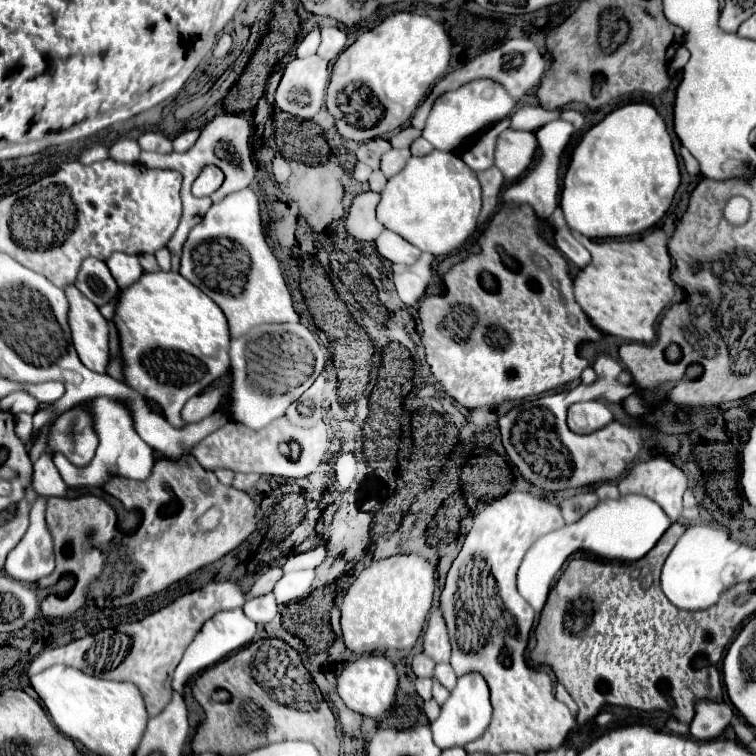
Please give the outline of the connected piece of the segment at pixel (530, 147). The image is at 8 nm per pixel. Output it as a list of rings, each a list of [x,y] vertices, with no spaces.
[[[504,130],[498,136],[494,164],[502,170],[504,178],[518,180],[534,162],[538,152],[538,140],[532,132]]]

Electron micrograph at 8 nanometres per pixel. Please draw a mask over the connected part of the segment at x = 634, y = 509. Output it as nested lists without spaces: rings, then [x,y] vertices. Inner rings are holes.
[[[628,494],[618,500],[598,502],[578,522],[550,532],[532,544],[518,568],[518,592],[536,612],[540,612],[548,600],[556,572],[572,552],[584,550],[608,560],[634,562],[644,558],[654,548],[654,544],[662,538],[670,524],[672,520],[668,518],[668,514],[648,496]]]

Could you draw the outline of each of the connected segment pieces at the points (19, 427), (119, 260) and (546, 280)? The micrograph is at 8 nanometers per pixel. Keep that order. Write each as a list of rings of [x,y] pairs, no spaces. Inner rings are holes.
[[[18,414],[16,416],[16,434],[28,442],[32,438],[32,416],[30,414]]]
[[[112,254],[106,260],[106,264],[118,284],[132,284],[144,272],[138,262],[138,256],[130,256],[130,254]]]
[[[532,208],[498,210],[480,232],[478,244],[478,254],[470,254],[444,274],[444,294],[426,296],[418,306],[426,360],[446,394],[474,410],[538,396],[580,378],[584,368],[590,366],[590,360],[584,360],[582,348],[590,342],[600,342],[604,334],[590,324],[588,316],[574,300],[568,260],[544,236],[544,222]],[[536,254],[548,260],[548,268],[540,268],[534,262]]]

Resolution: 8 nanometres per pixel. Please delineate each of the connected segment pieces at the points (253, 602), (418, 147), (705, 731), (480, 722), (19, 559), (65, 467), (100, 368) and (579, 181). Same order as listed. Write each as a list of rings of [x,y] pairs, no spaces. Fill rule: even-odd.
[[[273,592],[262,594],[262,596],[254,596],[254,598],[246,596],[244,612],[256,624],[268,624],[268,622],[272,622],[272,618],[278,614],[278,604],[276,604]]]
[[[418,138],[418,140],[410,146],[410,150],[412,150],[412,156],[426,156],[426,154],[430,154],[434,148],[432,148],[432,144],[428,144],[428,140]]]
[[[700,702],[700,704],[696,704],[696,708],[698,710],[696,710],[696,716],[690,724],[690,734],[700,742],[716,738],[730,724],[732,710],[724,702],[720,702],[720,704]]]
[[[470,672],[458,678],[456,688],[452,690],[450,698],[442,706],[440,716],[432,722],[432,738],[438,748],[446,750],[452,746],[464,746],[472,740],[476,740],[490,724],[492,718],[492,706],[490,706],[490,688],[482,674]]]
[[[38,498],[30,510],[30,526],[20,544],[8,554],[4,570],[20,582],[36,584],[54,572],[54,544],[44,522],[46,498]]]
[[[92,398],[86,402],[88,402],[86,410],[92,416],[94,432],[98,436],[98,448],[92,458],[92,464],[86,466],[84,470],[73,468],[73,465],[63,454],[55,454],[53,462],[62,478],[66,480],[66,484],[72,488],[78,488],[78,486],[98,488],[110,476],[116,476],[116,474],[124,476],[124,478],[132,478],[132,480],[146,480],[152,472],[152,466],[154,466],[154,452],[150,446],[146,446],[140,440],[140,436],[136,436],[136,430],[132,430],[132,416],[128,416],[128,412],[124,412],[124,406],[116,404],[116,400]]]
[[[68,284],[62,290],[70,304],[68,324],[72,332],[72,344],[86,368],[104,374],[110,356],[108,322],[100,314],[98,306],[92,304],[76,286]]]
[[[628,104],[590,128],[574,150],[560,208],[572,230],[588,238],[626,238],[654,228],[680,188],[680,164],[666,122],[650,104]]]

